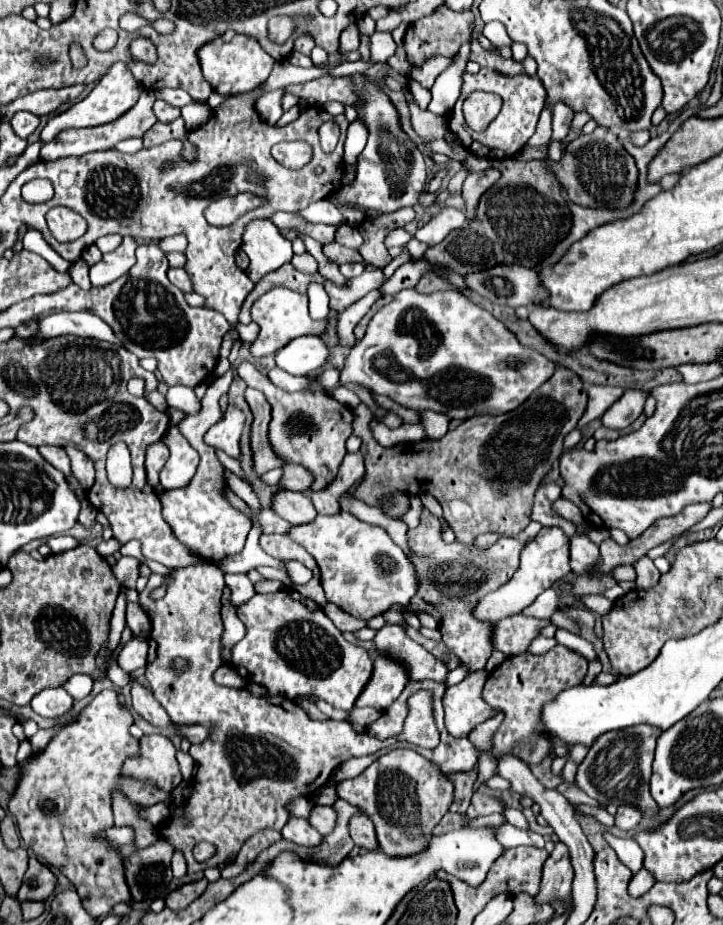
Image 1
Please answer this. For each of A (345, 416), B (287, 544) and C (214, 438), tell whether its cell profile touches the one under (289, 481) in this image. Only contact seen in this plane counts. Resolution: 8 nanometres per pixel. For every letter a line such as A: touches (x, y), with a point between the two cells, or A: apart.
A: touches (306, 469)
B: apart
C: apart

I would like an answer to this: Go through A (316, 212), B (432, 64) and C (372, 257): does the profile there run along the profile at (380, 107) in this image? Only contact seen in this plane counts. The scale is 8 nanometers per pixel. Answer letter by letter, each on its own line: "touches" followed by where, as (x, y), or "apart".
A: touches (340, 213)
B: apart
C: touches (397, 209)

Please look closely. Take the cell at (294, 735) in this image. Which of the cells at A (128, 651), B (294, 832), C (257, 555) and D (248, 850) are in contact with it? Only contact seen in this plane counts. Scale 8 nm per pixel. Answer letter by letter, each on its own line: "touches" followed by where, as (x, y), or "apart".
A: touches (148, 651)
B: touches (285, 823)
C: touches (219, 568)
D: touches (250, 836)

